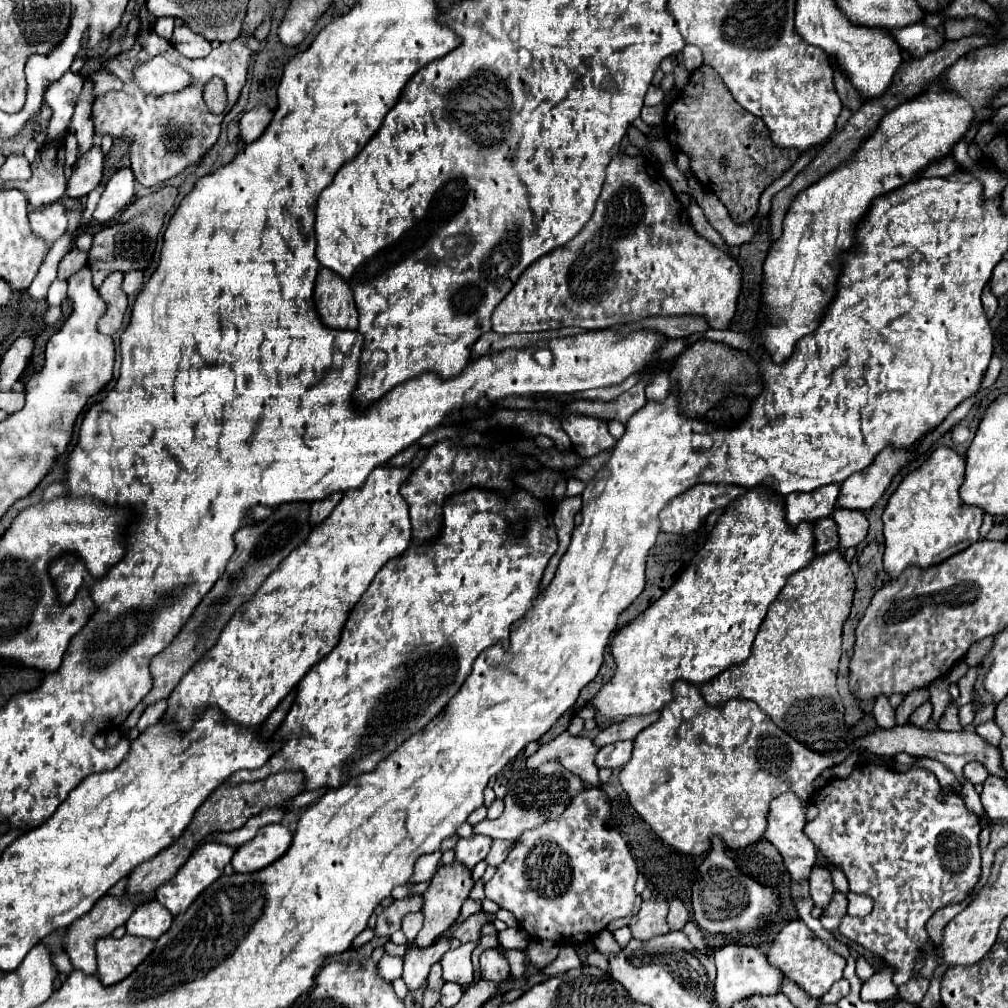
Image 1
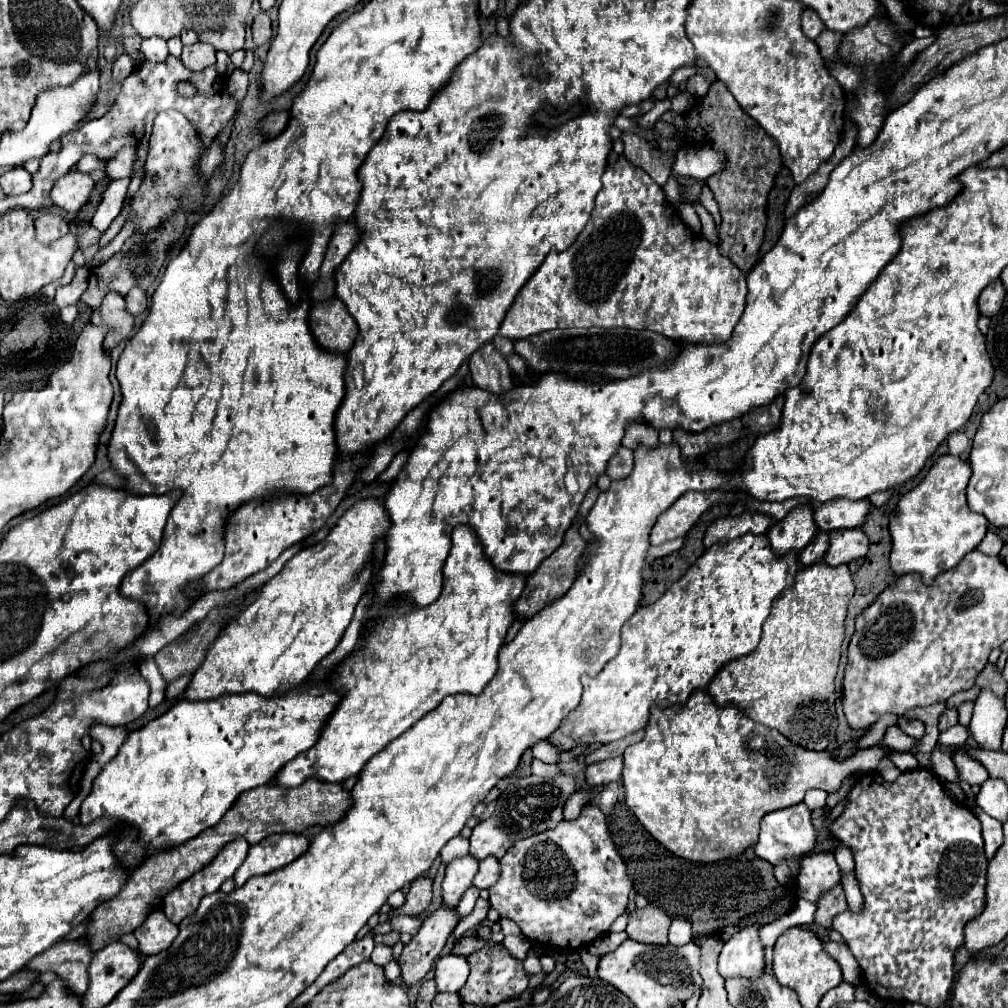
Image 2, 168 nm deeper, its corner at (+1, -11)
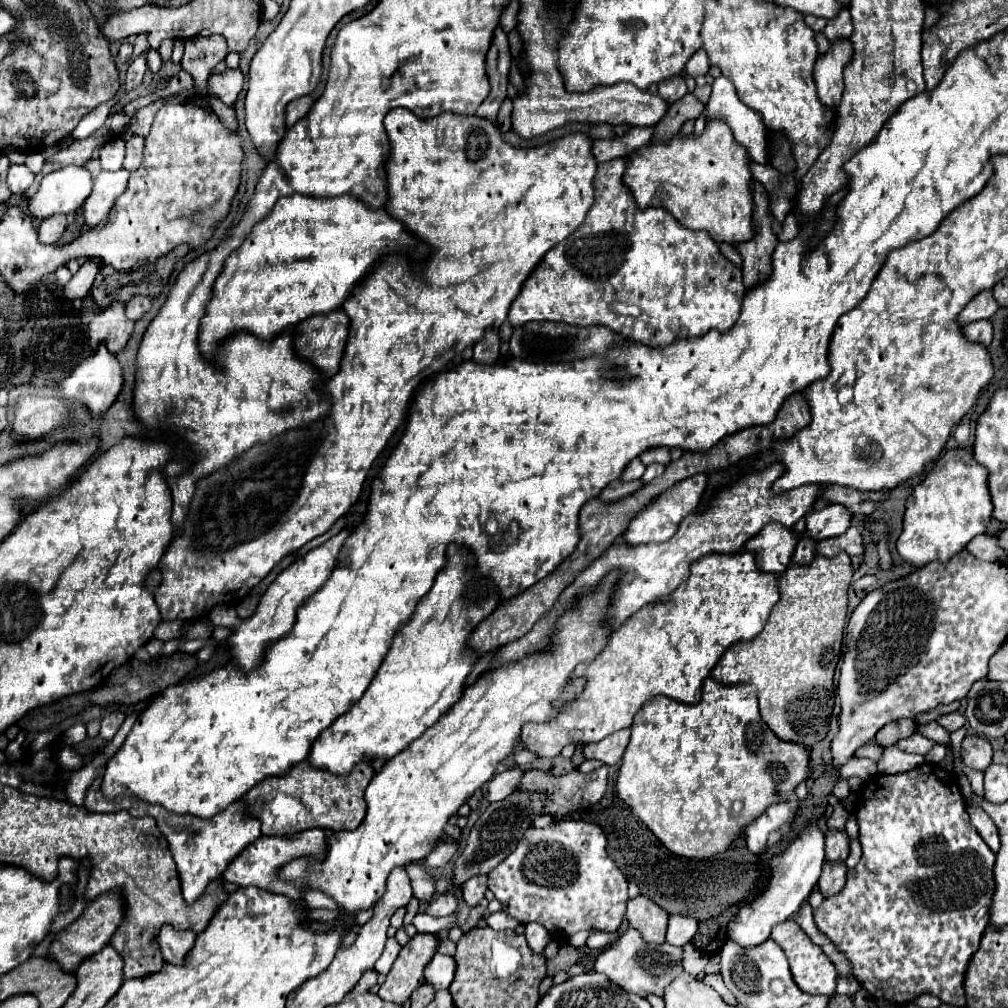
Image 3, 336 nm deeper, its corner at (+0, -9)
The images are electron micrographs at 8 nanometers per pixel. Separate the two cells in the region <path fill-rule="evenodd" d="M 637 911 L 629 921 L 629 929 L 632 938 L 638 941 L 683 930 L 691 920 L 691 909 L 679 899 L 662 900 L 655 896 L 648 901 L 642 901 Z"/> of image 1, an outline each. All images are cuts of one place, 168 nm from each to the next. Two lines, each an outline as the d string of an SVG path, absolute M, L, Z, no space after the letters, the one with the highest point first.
M657 896L642 901L640 909L629 921L632 938L647 941L650 937L669 933L666 920L668 910L668 900L659 899Z
M679 899L668 900L668 904L669 910L666 920L669 931L683 930L683 927L691 920L691 909Z

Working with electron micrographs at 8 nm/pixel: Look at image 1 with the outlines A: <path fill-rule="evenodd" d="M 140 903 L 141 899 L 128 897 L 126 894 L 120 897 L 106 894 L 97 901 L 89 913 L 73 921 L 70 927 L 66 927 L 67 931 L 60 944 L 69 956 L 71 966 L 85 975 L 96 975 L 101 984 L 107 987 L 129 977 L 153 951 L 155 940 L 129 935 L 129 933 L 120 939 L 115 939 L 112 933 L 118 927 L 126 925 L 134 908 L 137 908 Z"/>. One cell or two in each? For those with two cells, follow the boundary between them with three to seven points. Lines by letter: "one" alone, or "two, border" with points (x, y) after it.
A: two, border (111, 935), (102, 936), (94, 944), (96, 974)

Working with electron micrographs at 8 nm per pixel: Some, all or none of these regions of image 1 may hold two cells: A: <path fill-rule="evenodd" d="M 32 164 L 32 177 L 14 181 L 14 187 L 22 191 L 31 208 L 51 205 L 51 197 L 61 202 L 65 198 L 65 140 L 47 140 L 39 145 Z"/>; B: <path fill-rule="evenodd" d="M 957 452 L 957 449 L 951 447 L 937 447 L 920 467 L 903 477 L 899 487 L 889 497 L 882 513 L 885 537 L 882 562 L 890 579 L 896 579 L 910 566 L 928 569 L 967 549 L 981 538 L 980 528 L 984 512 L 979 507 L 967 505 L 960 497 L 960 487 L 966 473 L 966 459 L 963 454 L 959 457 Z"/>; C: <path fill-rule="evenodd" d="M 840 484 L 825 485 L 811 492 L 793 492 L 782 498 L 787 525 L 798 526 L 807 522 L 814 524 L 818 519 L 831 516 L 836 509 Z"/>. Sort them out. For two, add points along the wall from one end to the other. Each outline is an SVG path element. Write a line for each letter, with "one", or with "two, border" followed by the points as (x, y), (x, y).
A: one
B: one
C: one

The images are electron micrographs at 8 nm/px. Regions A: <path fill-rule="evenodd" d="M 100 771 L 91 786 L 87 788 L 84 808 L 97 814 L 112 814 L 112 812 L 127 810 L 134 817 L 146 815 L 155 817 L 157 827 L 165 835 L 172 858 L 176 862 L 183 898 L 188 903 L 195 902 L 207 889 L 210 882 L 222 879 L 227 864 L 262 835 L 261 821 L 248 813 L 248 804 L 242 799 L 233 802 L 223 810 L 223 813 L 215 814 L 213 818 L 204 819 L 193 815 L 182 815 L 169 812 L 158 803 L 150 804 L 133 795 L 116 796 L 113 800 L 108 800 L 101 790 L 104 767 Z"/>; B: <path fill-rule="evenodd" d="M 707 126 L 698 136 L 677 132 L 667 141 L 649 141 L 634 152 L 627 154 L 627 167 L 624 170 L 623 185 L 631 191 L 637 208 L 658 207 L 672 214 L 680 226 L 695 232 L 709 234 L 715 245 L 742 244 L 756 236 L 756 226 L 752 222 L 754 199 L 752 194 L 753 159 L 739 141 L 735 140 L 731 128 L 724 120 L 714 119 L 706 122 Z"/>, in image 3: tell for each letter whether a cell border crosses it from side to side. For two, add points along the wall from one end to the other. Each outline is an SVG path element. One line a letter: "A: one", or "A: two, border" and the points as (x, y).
A: one
B: one

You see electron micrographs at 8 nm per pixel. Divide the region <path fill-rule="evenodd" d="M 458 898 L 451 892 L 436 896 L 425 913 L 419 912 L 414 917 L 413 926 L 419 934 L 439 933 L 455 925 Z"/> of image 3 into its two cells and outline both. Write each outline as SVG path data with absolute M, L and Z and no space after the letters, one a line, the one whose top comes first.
M451 892L443 893L436 896L430 904L425 913L432 918L442 918L454 915L457 909L458 898Z
M419 912L414 917L412 924L417 928L419 934L433 934L452 928L455 920L455 914L449 917L432 918L427 913Z

